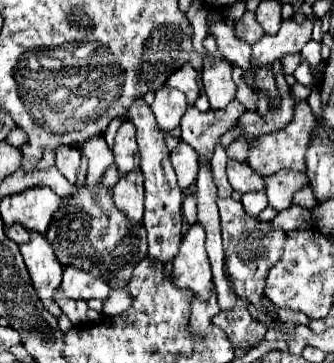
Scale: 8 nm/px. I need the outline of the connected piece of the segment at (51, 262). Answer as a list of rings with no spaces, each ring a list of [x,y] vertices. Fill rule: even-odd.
[[[30,233],[30,243],[20,245],[20,253],[24,257],[26,269],[30,273],[32,287],[36,289],[42,305],[58,319],[60,307],[54,301],[54,291],[62,281],[62,267],[54,259],[52,245],[40,233]]]

